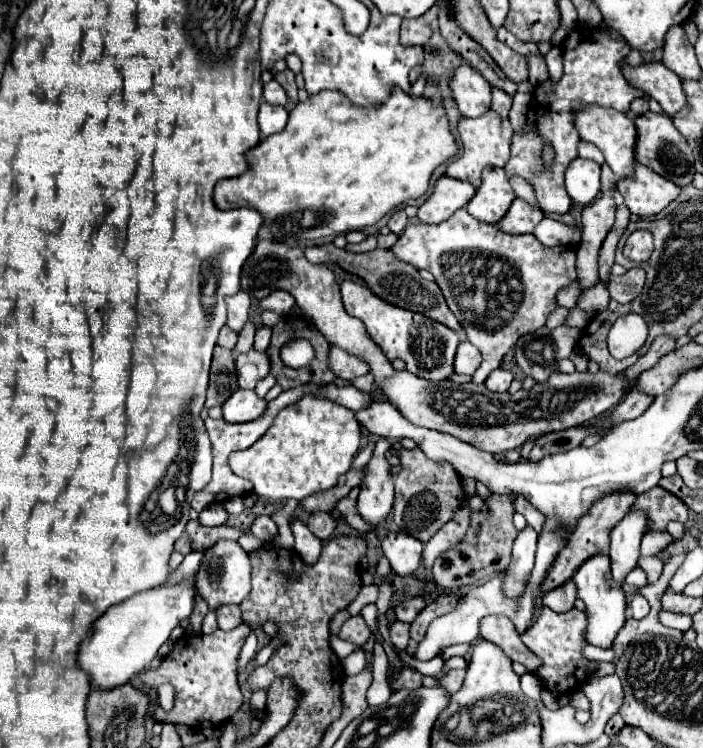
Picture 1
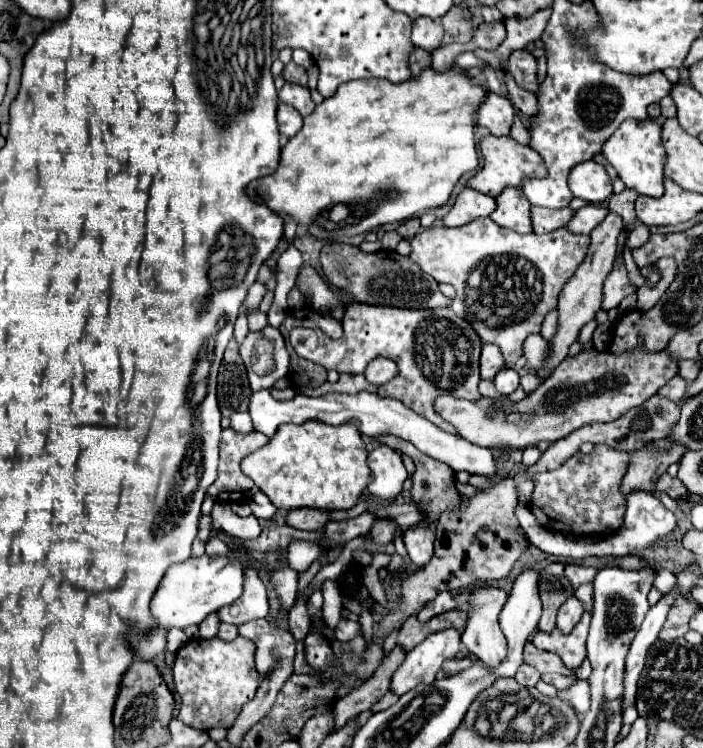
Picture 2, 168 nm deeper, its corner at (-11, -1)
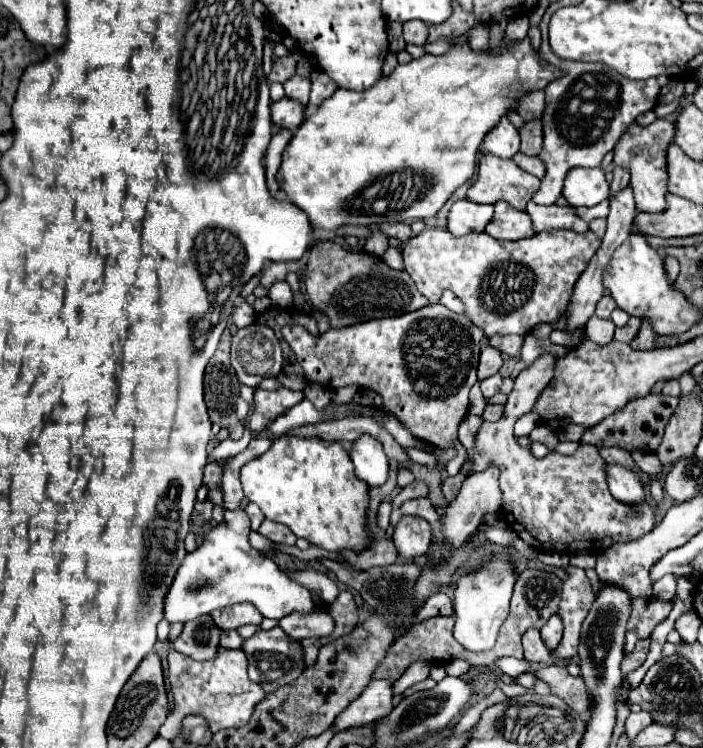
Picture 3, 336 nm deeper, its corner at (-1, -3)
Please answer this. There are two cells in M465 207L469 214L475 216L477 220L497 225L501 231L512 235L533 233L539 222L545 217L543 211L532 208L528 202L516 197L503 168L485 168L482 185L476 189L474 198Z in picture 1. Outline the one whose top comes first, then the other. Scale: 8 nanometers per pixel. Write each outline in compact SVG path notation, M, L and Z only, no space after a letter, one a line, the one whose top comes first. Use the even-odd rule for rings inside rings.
M486 167L482 175L482 185L476 189L474 198L465 207L477 220L498 225L516 198L504 169Z
M522 198L514 199L511 208L503 221L497 227L508 234L520 235L533 233L540 221L545 217L545 213L536 208L532 208L528 202Z

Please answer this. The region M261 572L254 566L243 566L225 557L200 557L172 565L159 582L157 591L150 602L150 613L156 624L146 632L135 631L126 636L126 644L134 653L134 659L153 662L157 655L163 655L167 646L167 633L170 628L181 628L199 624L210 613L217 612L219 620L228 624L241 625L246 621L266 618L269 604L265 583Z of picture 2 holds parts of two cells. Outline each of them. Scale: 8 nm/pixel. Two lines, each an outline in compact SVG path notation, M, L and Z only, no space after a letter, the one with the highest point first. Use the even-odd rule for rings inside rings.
M207 554L192 556L182 563L172 565L151 598L150 613L156 621L154 628L146 629L146 632L135 631L126 636L126 644L133 651L134 659L153 662L157 655L165 653L170 628L183 630L185 627L199 624L210 613L239 600L243 594L246 568L237 560L230 561L223 556L208 557Z
M254 566L246 568L243 594L239 600L218 609L217 614L220 621L238 626L246 621L268 616L268 596L260 573L259 569Z

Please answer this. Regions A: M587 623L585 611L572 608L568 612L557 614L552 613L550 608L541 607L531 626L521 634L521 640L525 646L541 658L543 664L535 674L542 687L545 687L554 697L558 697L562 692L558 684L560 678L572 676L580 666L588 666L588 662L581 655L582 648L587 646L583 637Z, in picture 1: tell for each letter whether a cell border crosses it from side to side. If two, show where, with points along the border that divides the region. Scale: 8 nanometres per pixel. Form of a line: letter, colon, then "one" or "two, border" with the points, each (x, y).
A: one

